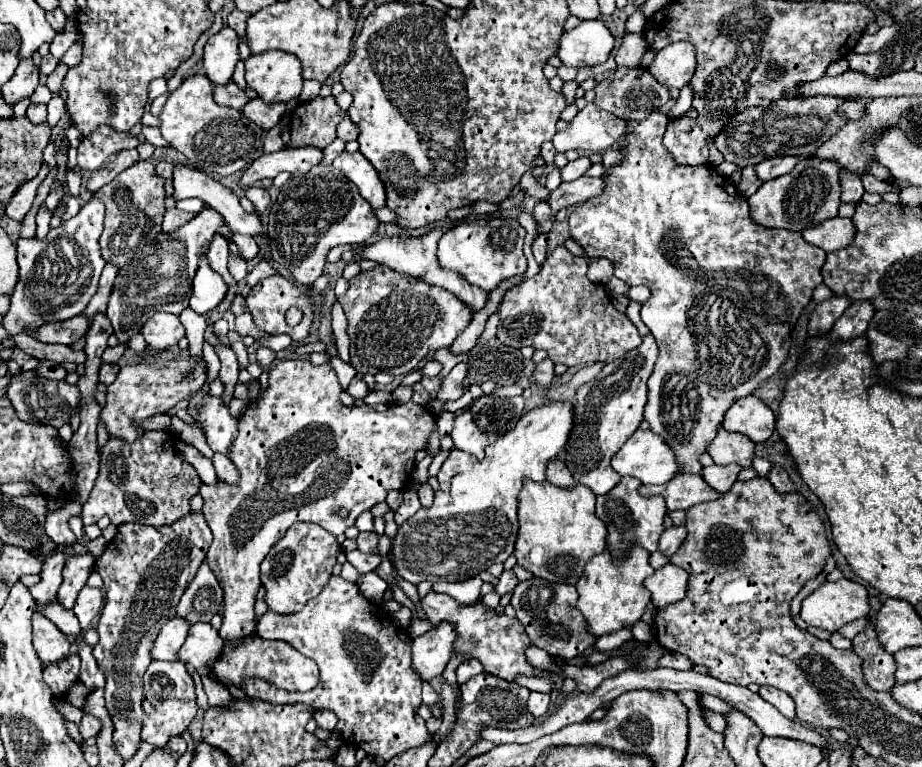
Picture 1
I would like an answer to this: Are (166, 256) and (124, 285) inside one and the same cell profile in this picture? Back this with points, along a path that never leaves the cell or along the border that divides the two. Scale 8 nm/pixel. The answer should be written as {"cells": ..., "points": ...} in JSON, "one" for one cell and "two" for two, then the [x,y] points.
{"cells":"one","points":[[161,270]]}

